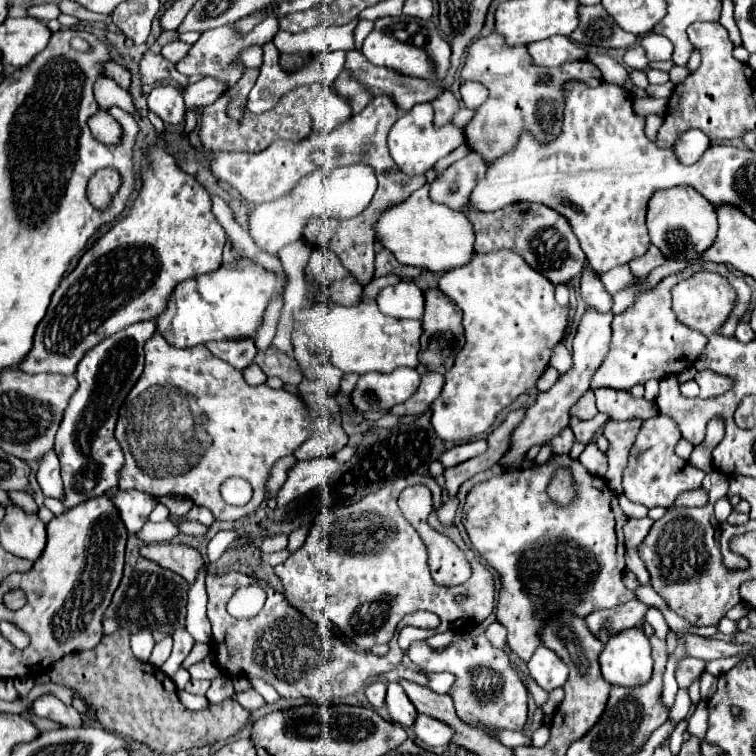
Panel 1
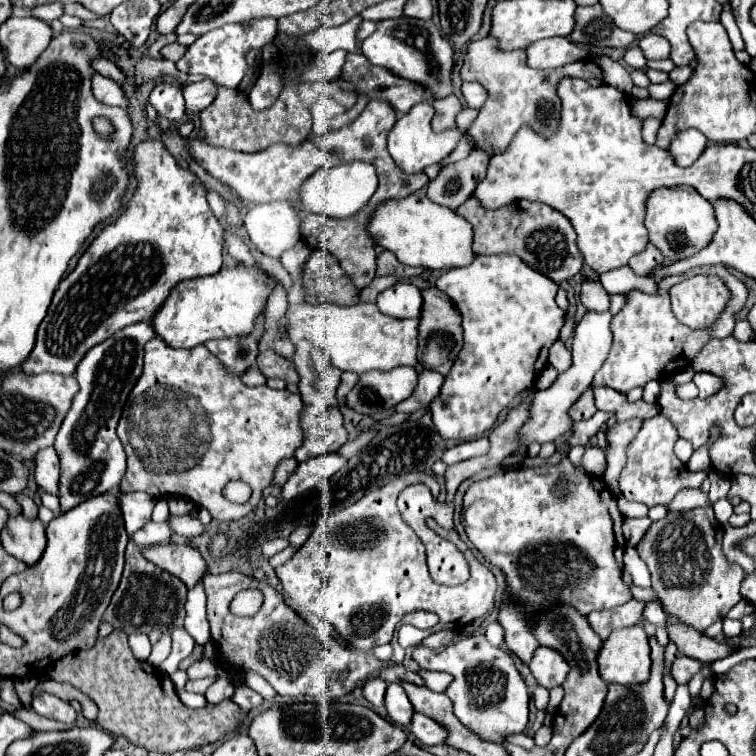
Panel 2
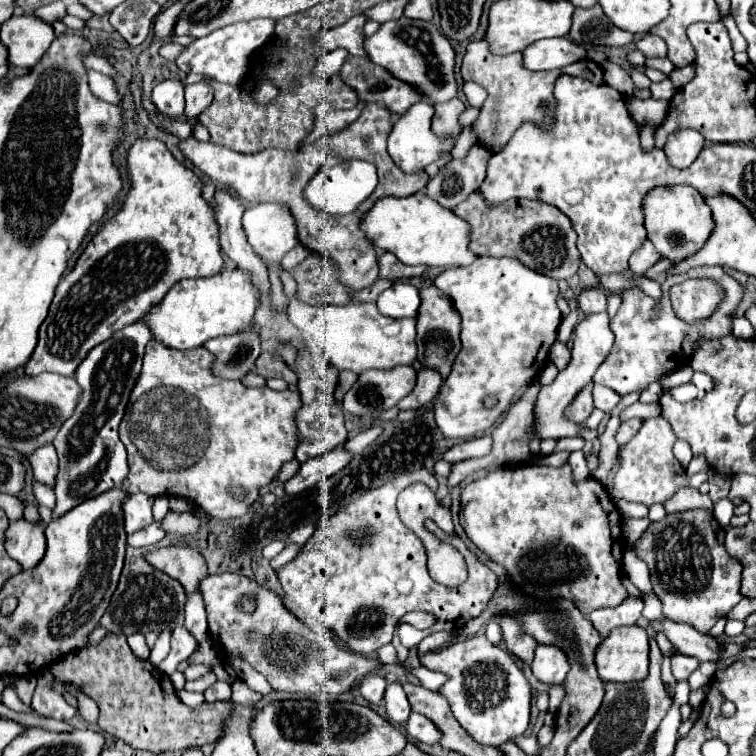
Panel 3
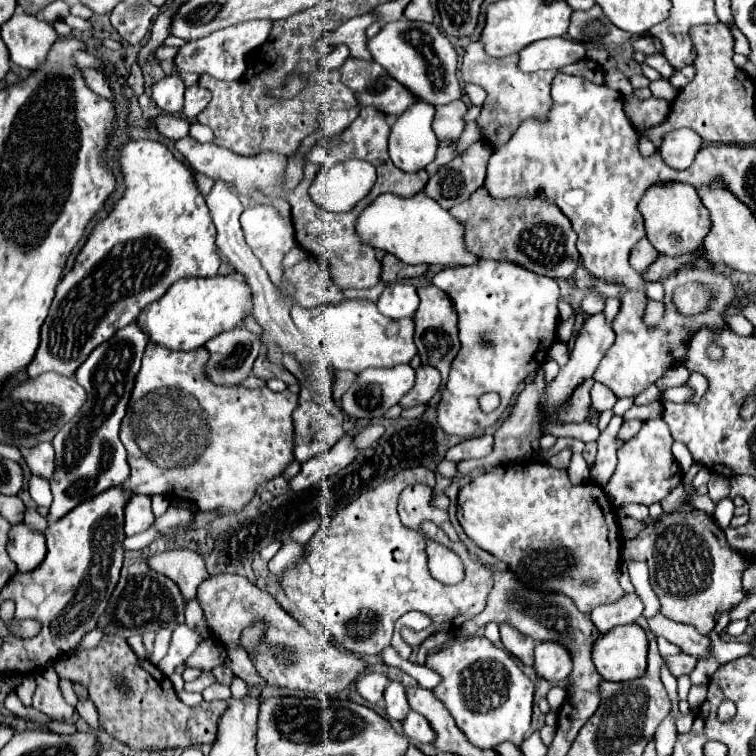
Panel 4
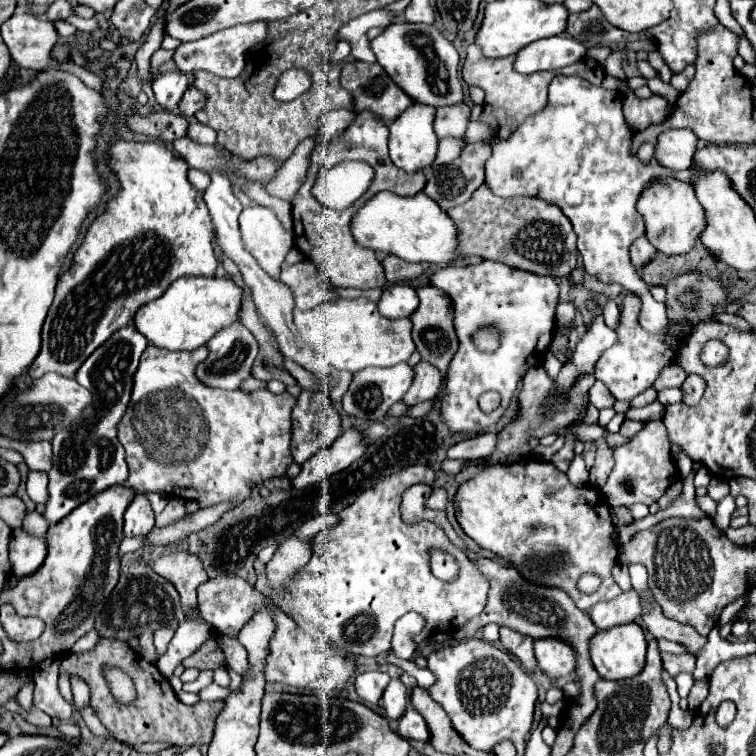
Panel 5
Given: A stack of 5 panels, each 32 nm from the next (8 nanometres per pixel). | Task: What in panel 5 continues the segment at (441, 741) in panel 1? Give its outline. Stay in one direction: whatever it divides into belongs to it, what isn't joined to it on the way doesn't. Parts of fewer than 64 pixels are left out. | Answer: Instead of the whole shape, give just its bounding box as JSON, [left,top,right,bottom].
[398,708,430,742]

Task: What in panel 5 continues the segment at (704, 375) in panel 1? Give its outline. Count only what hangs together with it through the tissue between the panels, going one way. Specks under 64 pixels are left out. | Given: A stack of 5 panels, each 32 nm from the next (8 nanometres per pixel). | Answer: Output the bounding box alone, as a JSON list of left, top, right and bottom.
[682,374,706,404]

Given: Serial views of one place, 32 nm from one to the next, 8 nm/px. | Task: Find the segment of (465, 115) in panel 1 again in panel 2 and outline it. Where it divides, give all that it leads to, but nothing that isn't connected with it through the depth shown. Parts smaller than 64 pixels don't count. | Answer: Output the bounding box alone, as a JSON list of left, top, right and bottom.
[456,107,478,132]

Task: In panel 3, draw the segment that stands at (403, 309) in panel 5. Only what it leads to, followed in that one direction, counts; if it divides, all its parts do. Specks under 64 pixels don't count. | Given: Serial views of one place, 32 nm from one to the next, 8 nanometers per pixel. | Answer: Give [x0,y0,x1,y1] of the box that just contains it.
[378,282,420,318]

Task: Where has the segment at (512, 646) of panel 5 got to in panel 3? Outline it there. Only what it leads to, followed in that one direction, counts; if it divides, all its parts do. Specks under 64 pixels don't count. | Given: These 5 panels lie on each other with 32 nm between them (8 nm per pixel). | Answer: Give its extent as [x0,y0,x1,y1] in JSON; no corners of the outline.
[500,614,536,664]

